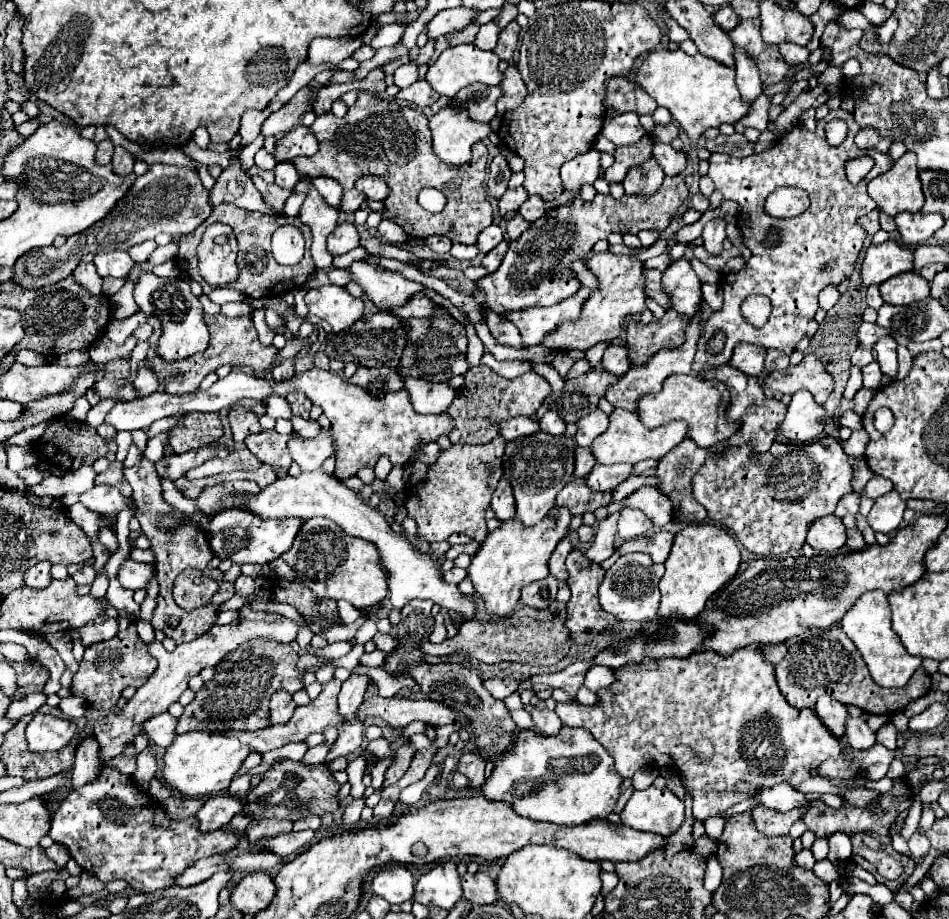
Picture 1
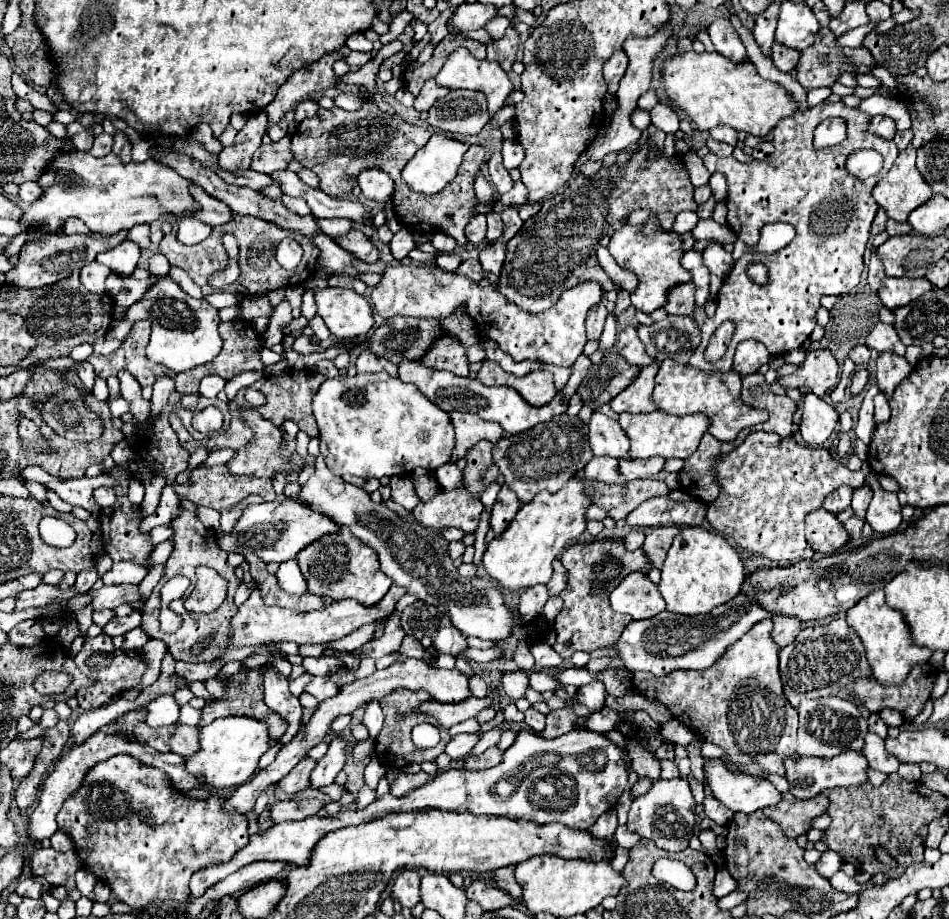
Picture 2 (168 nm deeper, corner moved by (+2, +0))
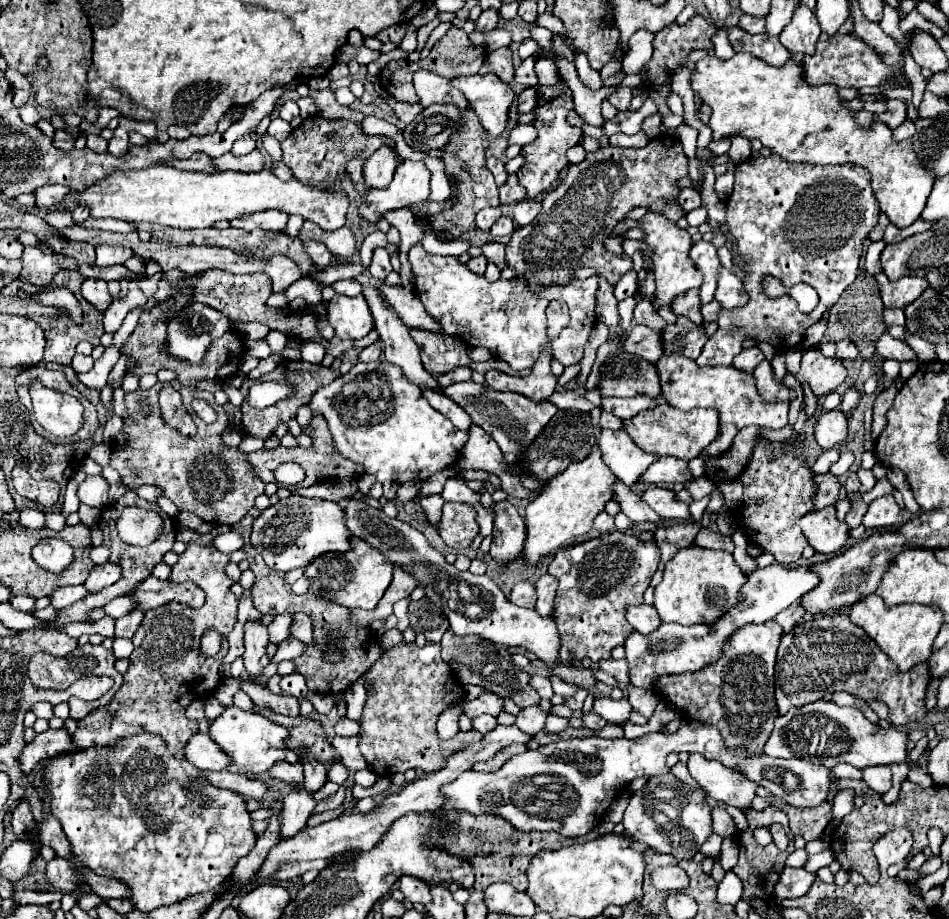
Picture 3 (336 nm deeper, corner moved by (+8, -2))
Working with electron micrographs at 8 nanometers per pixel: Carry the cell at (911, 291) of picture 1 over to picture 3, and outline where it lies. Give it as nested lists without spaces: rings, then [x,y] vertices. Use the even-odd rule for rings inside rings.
[[[882,272],[882,274],[876,274],[876,280],[886,308],[906,308],[928,288],[928,280],[916,278],[916,276],[902,276],[900,280],[892,282]]]

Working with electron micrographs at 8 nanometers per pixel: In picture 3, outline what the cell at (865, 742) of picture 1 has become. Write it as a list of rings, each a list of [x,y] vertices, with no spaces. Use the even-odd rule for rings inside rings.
[[[864,768],[862,780],[878,794],[886,794],[892,788],[892,772],[890,768]]]

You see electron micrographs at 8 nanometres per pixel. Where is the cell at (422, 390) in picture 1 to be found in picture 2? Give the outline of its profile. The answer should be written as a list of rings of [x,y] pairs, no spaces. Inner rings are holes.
[[[406,360],[400,362],[398,366],[400,372],[400,380],[402,382],[412,382],[418,386],[418,390],[436,406],[440,406],[446,412],[458,410],[458,412],[472,412],[476,410],[478,416],[482,416],[484,420],[494,420],[498,422],[508,434],[518,434],[522,430],[528,430],[532,426],[536,426],[538,422],[548,422],[558,414],[564,414],[566,406],[562,406],[558,402],[558,398],[554,398],[552,402],[548,402],[542,408],[534,408],[530,404],[526,404],[526,400],[520,398],[520,394],[516,394],[516,390],[508,388],[508,386],[482,386],[478,380],[472,378],[460,378],[454,376],[450,372],[442,372],[442,370],[430,370],[426,366],[422,366],[416,360]]]

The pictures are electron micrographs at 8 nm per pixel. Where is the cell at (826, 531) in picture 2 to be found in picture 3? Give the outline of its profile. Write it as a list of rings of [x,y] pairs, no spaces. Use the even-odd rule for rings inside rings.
[[[834,506],[808,512],[800,518],[800,528],[808,538],[808,544],[820,554],[838,554],[850,536],[846,522],[836,518]]]

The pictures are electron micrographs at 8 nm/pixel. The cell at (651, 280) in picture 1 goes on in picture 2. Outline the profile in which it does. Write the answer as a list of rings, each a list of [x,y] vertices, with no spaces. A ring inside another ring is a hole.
[[[684,282],[684,284],[672,286],[668,290],[668,294],[666,294],[664,310],[668,314],[692,316],[692,312],[694,312],[694,284],[692,282]]]

